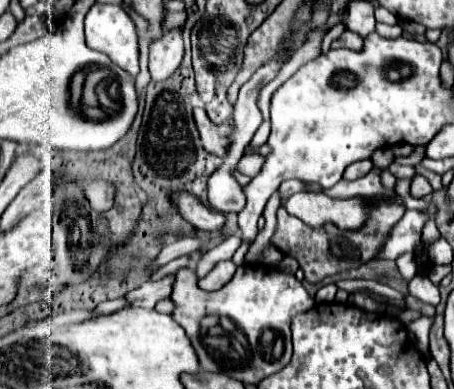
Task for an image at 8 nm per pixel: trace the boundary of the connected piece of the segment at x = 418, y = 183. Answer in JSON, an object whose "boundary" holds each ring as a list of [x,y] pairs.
{"boundary":[[[415,175],[415,177],[411,179],[411,189],[409,189],[411,197],[415,197],[415,199],[423,199],[423,197],[427,197],[431,191],[433,191],[433,189],[431,189],[431,185],[429,185],[429,181],[427,181],[425,177]]]}

